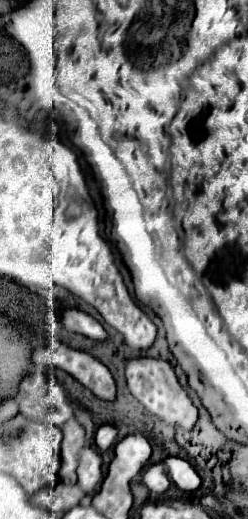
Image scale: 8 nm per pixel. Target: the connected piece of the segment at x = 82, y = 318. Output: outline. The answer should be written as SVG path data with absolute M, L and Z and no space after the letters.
M68 309L64 311L62 315L62 325L72 331L72 333L78 333L78 335L84 335L96 343L104 343L108 341L108 333L106 329L94 319L90 317L88 313L84 311L78 311L78 309Z

